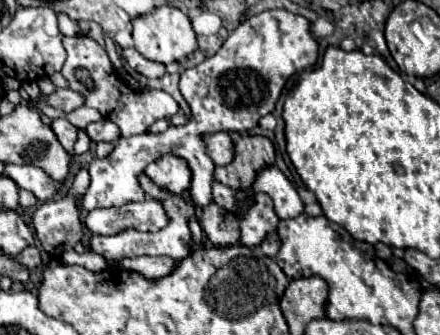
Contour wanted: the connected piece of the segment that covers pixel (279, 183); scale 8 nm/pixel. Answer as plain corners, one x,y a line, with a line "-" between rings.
269,166
261,170
255,180
257,182
253,182
251,190
261,190
269,194
275,202
275,210
279,218
295,218
303,212
303,202
297,190
291,186
291,182
277,166

